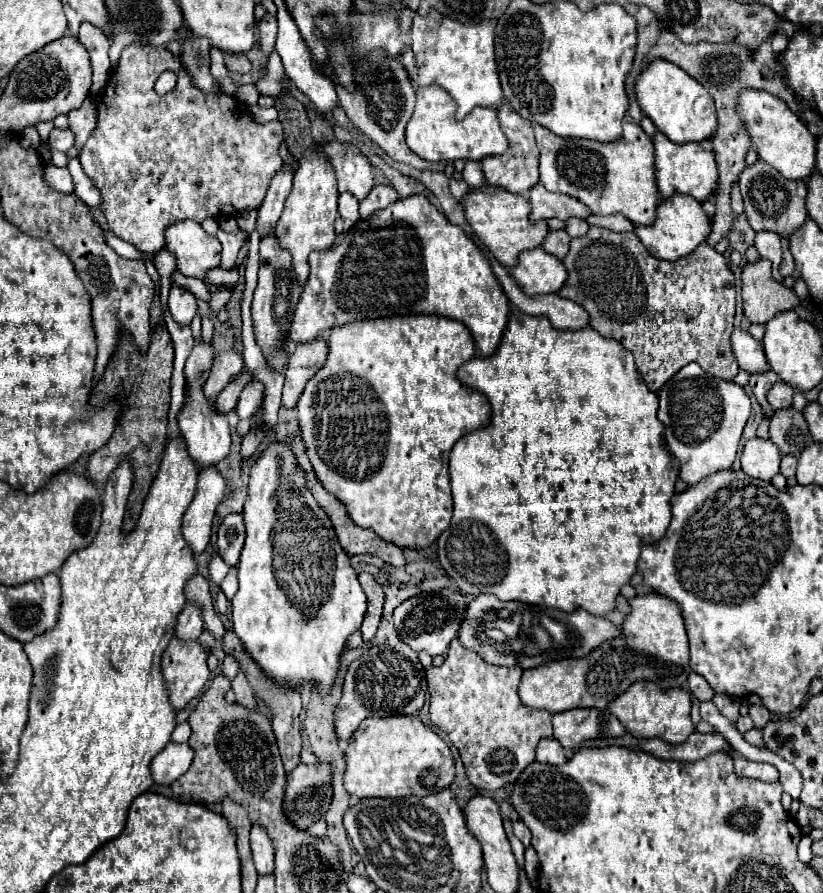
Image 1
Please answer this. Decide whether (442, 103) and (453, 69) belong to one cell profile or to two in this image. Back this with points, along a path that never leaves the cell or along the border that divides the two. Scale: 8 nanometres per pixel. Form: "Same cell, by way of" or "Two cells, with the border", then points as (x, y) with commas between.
Two cells, with the border (416, 87), (431, 85), (442, 87), (457, 104), (456, 118), (458, 120), (467, 116), (475, 107), (496, 108)

